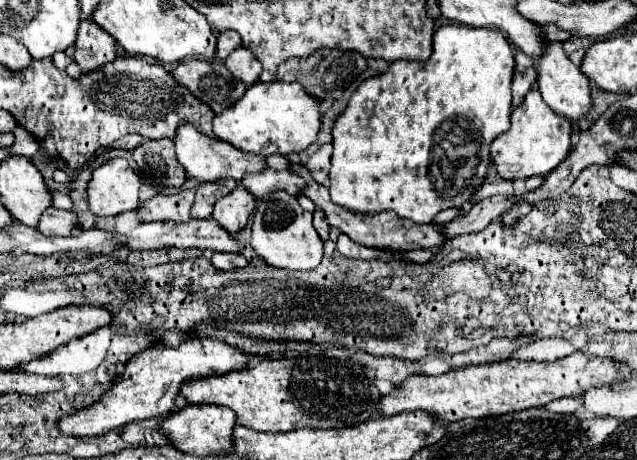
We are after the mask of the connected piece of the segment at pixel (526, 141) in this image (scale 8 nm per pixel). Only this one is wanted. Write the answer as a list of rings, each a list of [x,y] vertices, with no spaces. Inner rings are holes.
[[[530,90],[524,98],[524,102],[512,112],[512,126],[508,132],[498,136],[490,144],[490,156],[498,168],[498,174],[506,180],[524,180],[528,176],[546,176],[552,172],[570,152],[570,134],[572,134],[572,122],[564,116],[550,110],[550,106],[544,104],[538,90]]]

